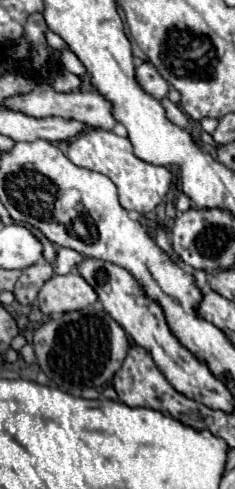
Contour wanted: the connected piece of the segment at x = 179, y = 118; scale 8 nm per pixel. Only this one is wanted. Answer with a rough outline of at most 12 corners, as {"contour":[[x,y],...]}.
{"contour":[[162,100],[168,120],[188,128],[188,118],[174,102]]}

